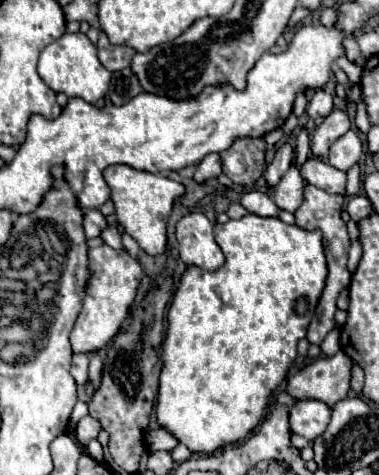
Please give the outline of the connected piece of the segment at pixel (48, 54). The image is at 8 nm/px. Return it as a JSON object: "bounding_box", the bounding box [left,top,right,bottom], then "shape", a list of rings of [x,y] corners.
{"bounding_box":[37,32,111,104],"shape":[[[83,32],[77,34],[63,34],[55,42],[47,44],[39,54],[37,72],[41,80],[55,92],[63,92],[67,96],[79,96],[89,104],[95,104],[99,98],[107,94],[111,72],[99,62],[95,46]]]}

